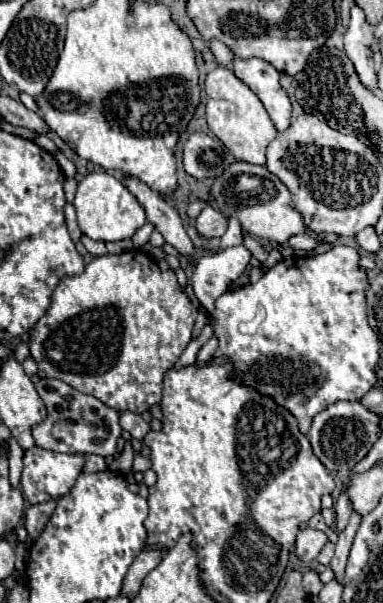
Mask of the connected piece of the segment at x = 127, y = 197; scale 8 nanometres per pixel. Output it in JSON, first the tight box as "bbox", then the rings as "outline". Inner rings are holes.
{"bbox":[73,172,145,242],"outline":[[[91,172],[81,178],[73,200],[79,228],[85,236],[101,242],[117,242],[131,238],[145,224],[145,210],[137,204],[137,198],[111,174]]]}

